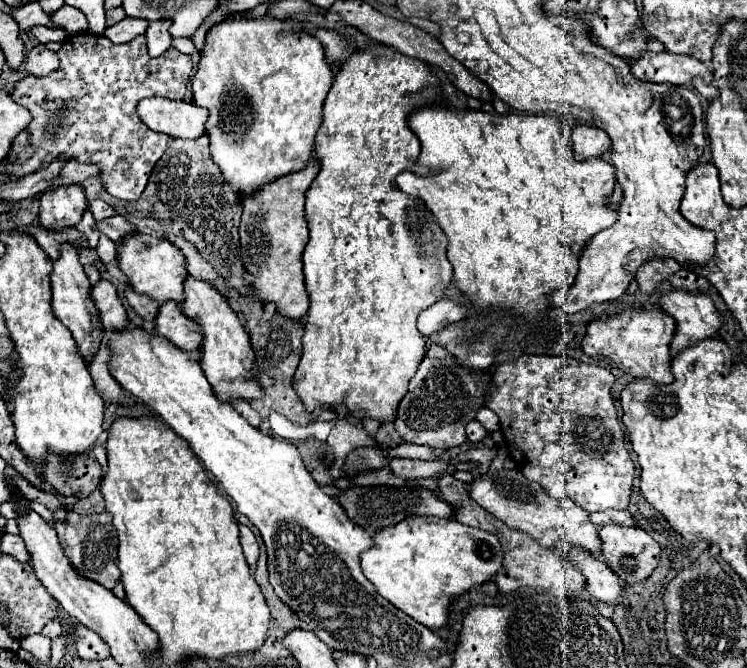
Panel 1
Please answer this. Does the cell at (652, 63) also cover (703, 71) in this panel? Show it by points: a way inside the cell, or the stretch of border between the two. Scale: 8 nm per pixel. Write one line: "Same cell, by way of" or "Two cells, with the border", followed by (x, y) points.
Same cell, by way of (680, 59)

